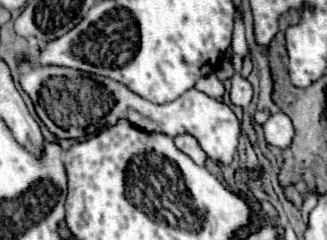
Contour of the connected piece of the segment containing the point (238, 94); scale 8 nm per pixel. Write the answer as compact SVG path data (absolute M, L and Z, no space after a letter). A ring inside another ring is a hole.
M235 74L231 78L231 102L241 106L241 108L245 108L251 102L251 96L253 96L253 88L247 82L247 78Z

